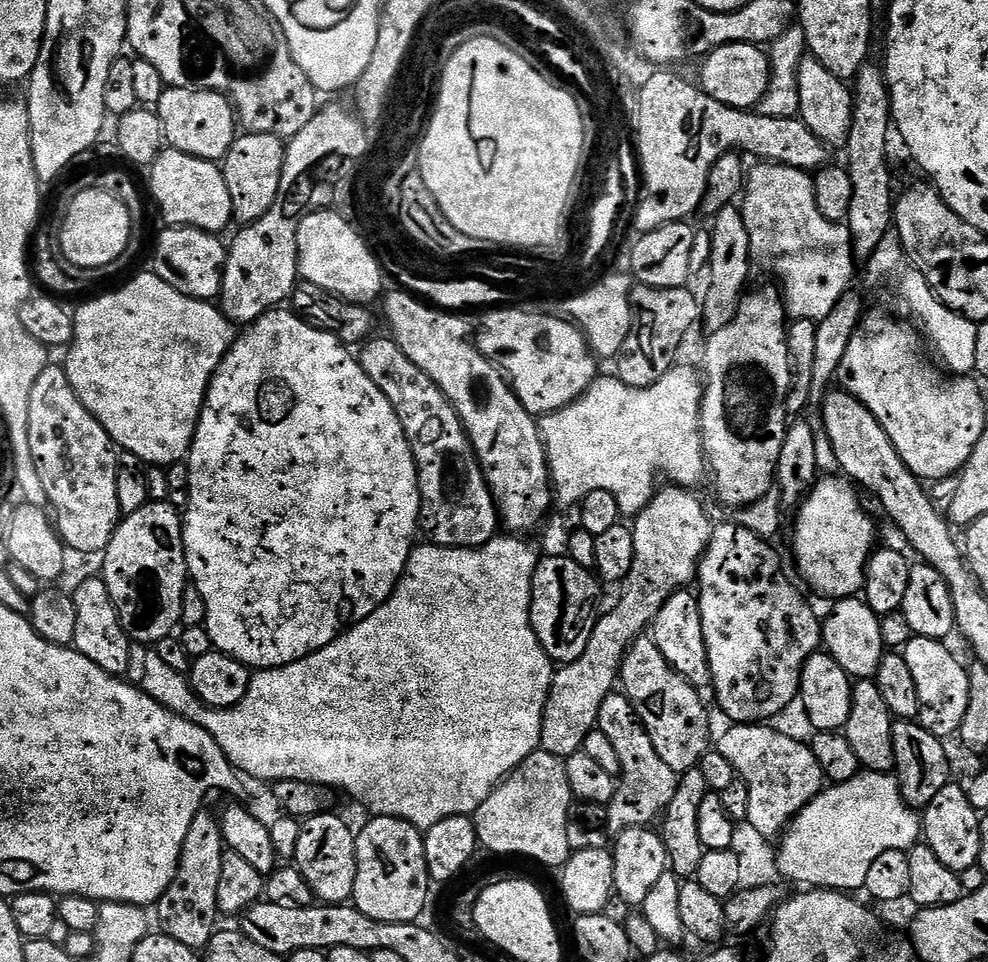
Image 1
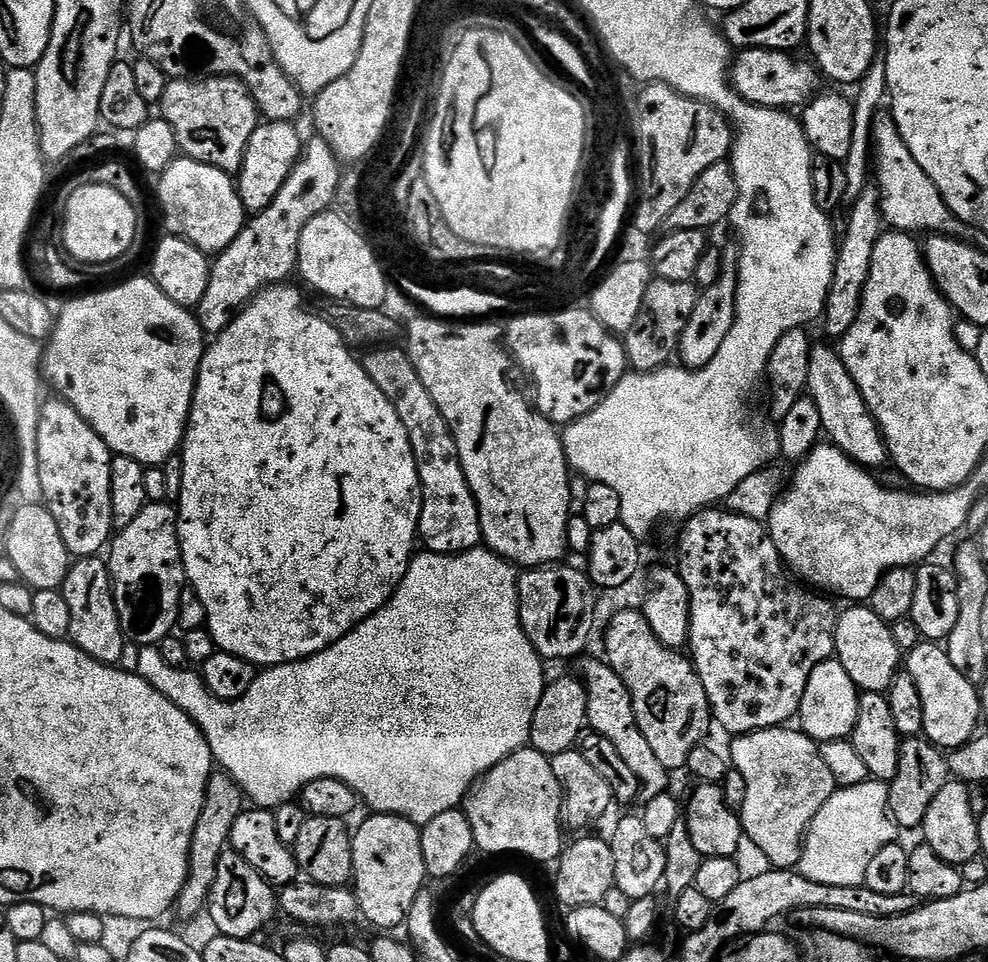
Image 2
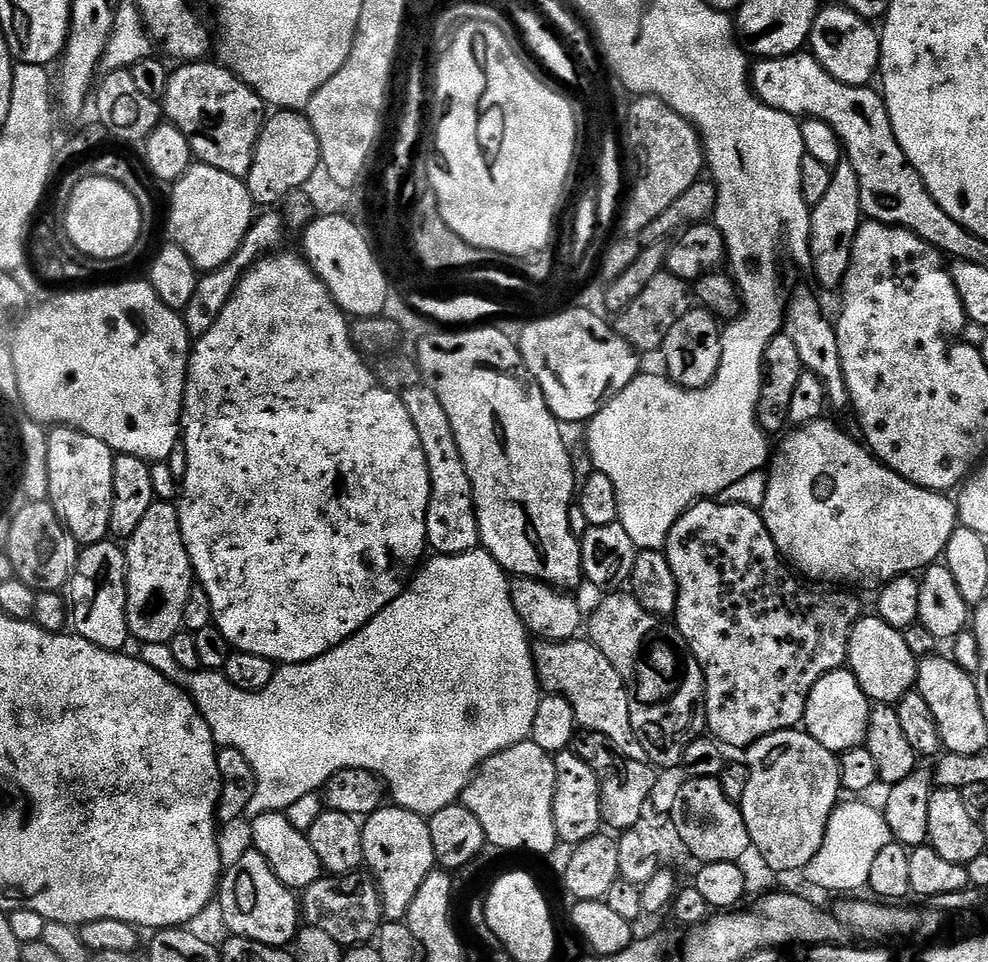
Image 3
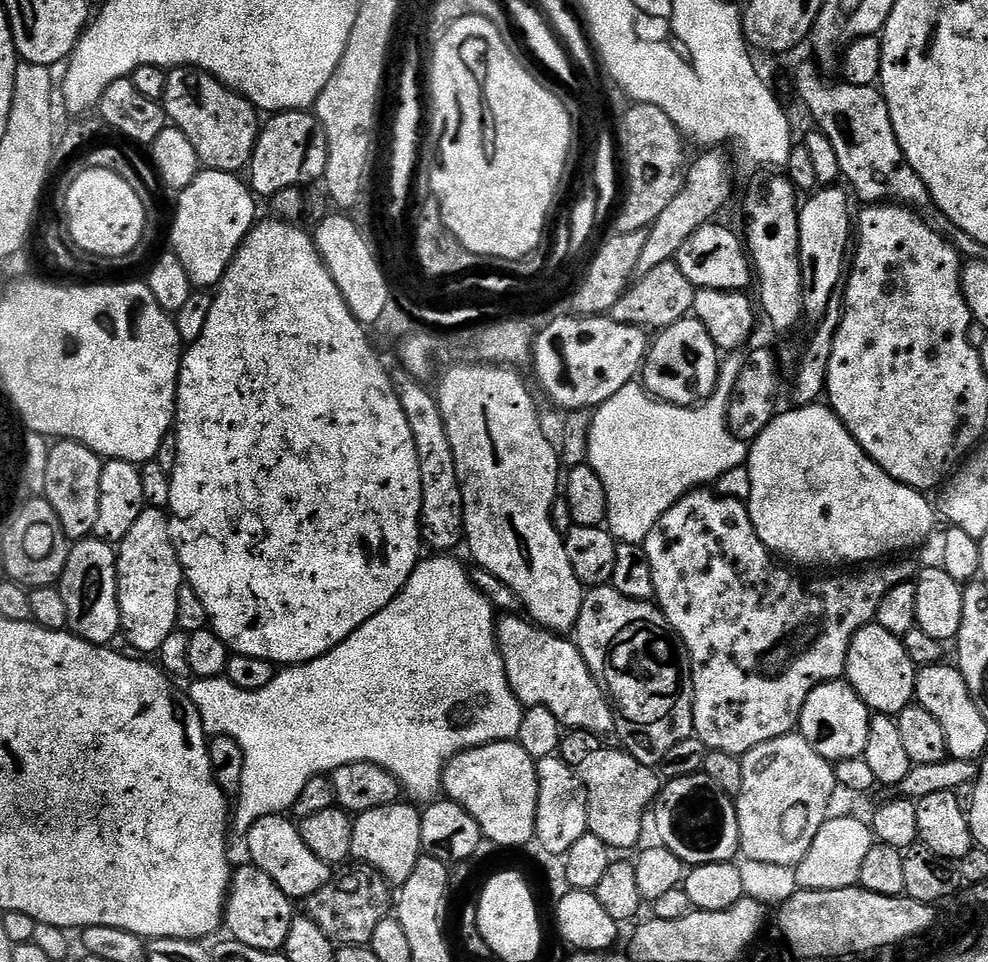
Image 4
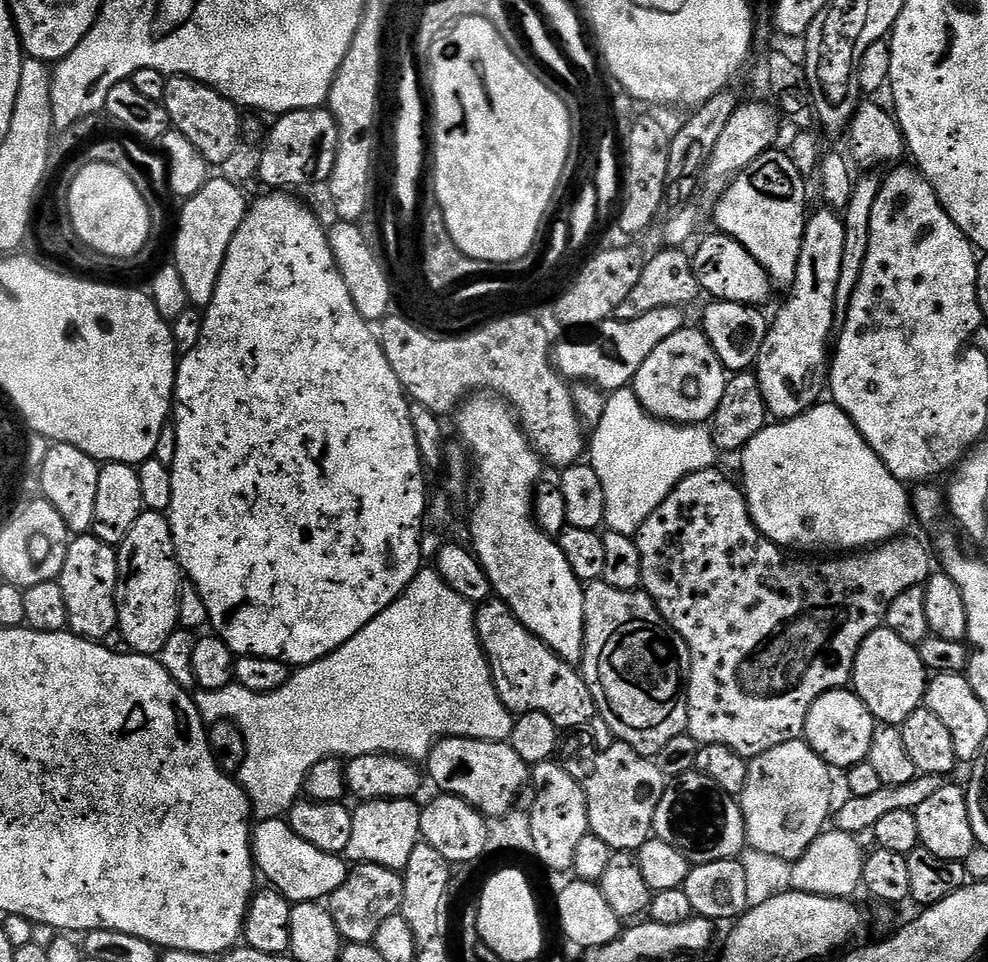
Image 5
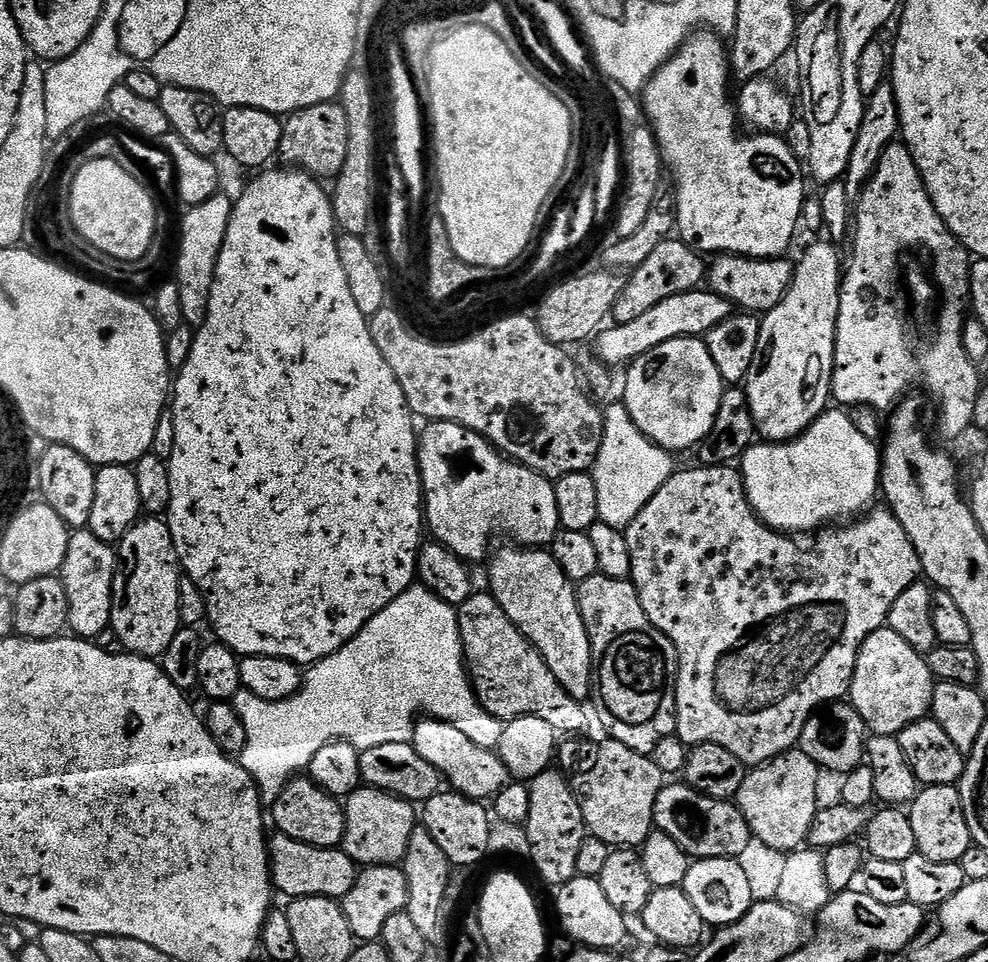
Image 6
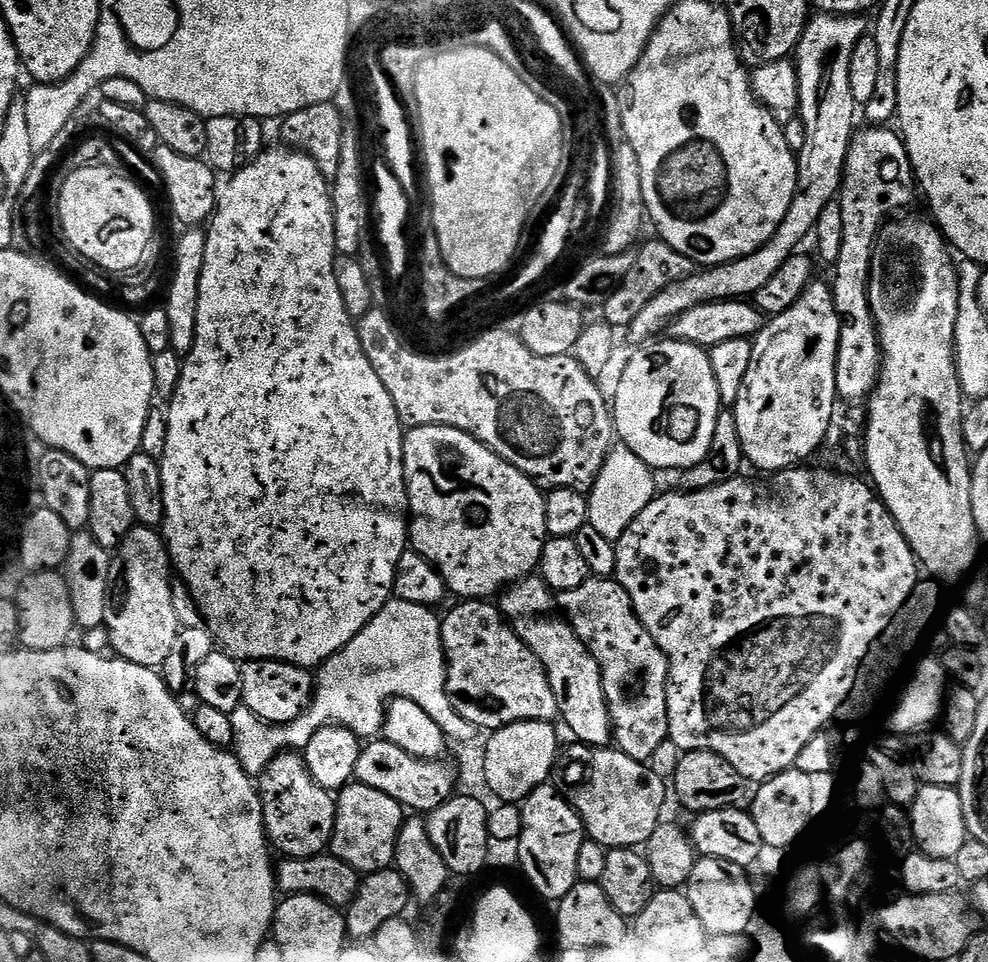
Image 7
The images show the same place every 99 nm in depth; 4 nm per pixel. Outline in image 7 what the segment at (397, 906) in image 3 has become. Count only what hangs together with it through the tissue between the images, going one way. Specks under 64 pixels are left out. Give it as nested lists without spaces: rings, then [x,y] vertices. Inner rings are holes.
[[[350,782],[336,796],[336,829],[331,851],[358,870],[389,867],[396,858],[396,843],[406,819],[404,805],[390,794],[359,782]]]

